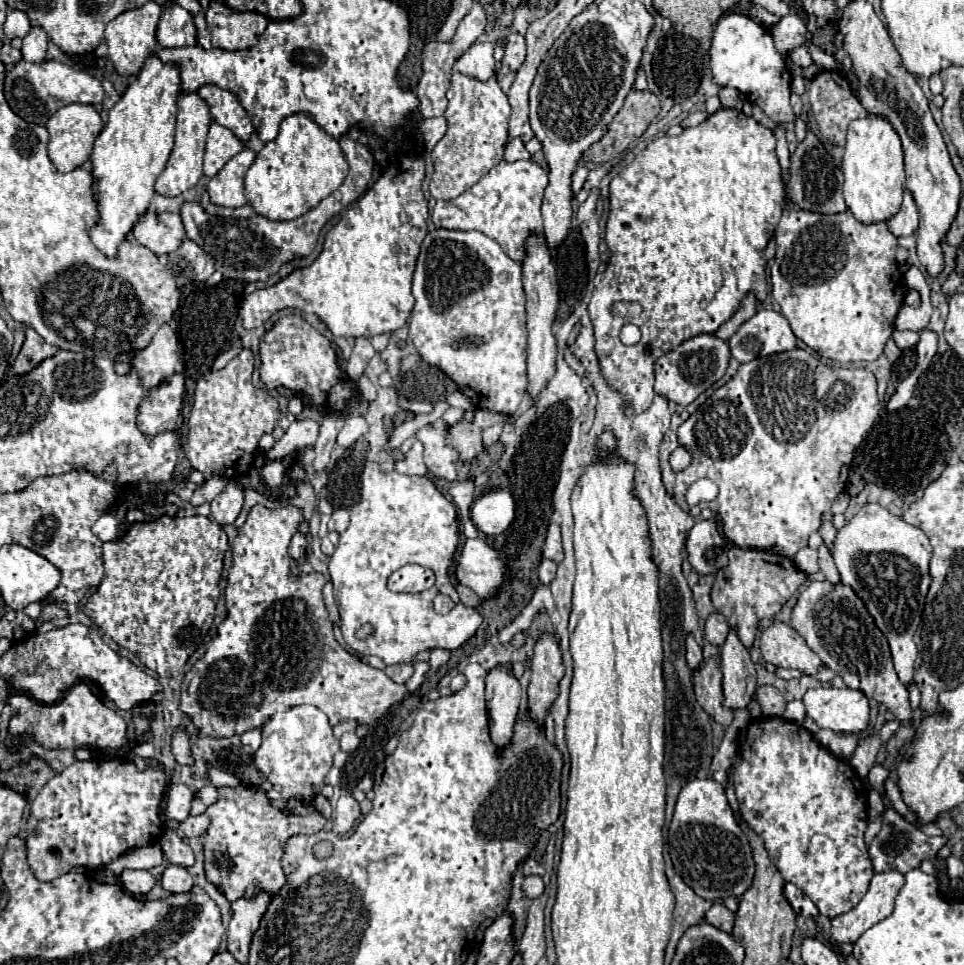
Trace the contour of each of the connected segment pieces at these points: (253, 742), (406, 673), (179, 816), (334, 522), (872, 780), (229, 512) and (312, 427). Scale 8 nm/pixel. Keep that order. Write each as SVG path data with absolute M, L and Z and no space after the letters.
M254 728L254 730L250 730L250 732L244 732L244 734L240 736L240 740L242 740L242 744L250 746L252 750L258 750L260 744L262 744L262 732L260 732L258 728Z
M396 664L396 666L386 666L384 672L395 683L404 684L412 676L414 668L410 664Z
M172 784L168 790L168 802L164 814L174 822L184 822L190 816L194 792L186 784Z
M338 510L332 514L330 522L328 522L328 530L336 530L336 532L344 532L348 528L348 512L346 510Z
M874 766L874 768L870 770L870 774L868 774L868 784L870 784L872 788L876 788L876 790L884 790L882 786L884 786L886 776L888 776L888 772L886 772L884 766Z
M228 482L226 488L212 500L212 516L218 524L234 524L244 504L244 490L236 482Z
M306 418L306 420L292 422L290 428L286 430L284 438L278 440L272 450L266 452L266 458L268 460L280 460L280 458L292 454L294 450L312 446L316 442L316 438L318 438L318 430L320 430L320 424L316 420Z

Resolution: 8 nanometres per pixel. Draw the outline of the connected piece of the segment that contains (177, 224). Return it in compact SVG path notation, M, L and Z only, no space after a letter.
M170 212L142 214L132 234L142 246L150 248L156 256L174 252L178 244L182 244L182 240L186 238L180 214L170 214Z

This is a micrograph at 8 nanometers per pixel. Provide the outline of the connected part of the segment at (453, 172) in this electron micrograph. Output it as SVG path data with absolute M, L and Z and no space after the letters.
M454 72L448 88L448 108L444 116L448 120L448 130L432 152L436 170L430 182L430 194L436 200L452 200L460 196L502 160L510 120L510 104L496 78L478 82L460 72Z

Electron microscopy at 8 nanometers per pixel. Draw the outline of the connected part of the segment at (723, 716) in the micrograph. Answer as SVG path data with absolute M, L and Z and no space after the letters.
M716 658L702 662L700 668L692 672L692 684L698 704L722 726L730 726L734 712L722 708L722 672Z

